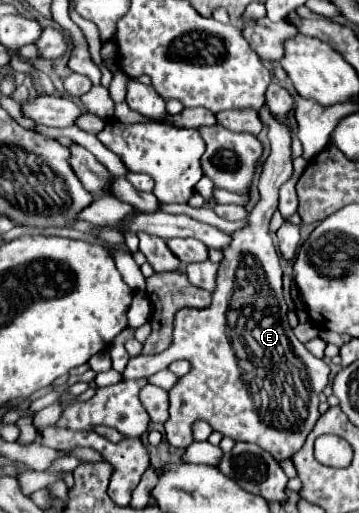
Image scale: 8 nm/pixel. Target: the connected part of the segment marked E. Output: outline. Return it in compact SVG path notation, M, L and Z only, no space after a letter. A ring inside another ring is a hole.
M267 105L259 109L259 117L269 127L267 137L271 141L271 153L259 179L261 201L251 211L249 227L233 233L231 245L223 249L211 307L185 307L177 311L171 347L157 355L133 357L123 371L123 379L145 379L167 369L175 359L187 359L191 371L169 391L171 415L165 423L167 441L171 445L191 445L191 425L193 421L203 419L225 437L261 445L279 461L285 457L289 459L303 447L305 437L319 419L319 393L329 381L329 367L323 359L317 359L305 349L287 323L279 257L269 235L269 221L279 201L277 191L293 173L291 125L277 115L271 115ZM255 365L261 365L265 371L263 383L257 379L261 375L255 373Z

